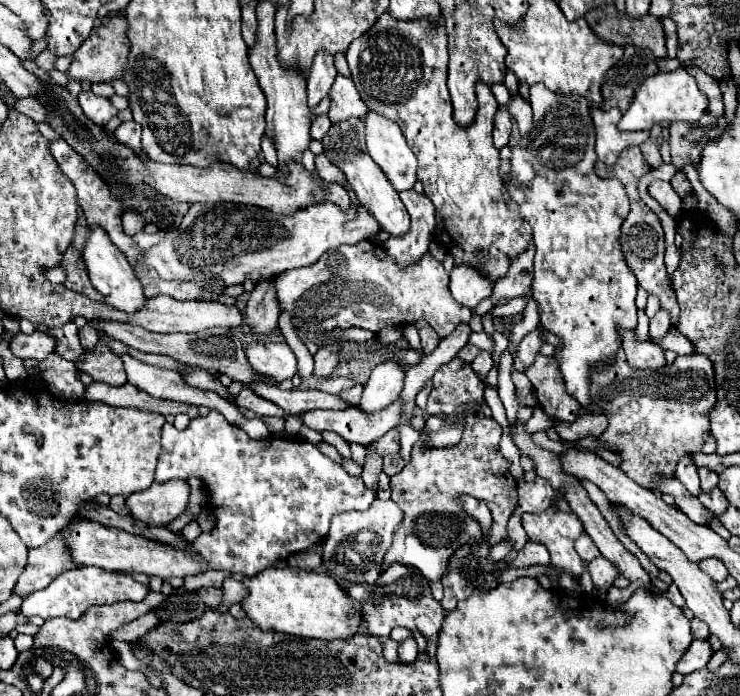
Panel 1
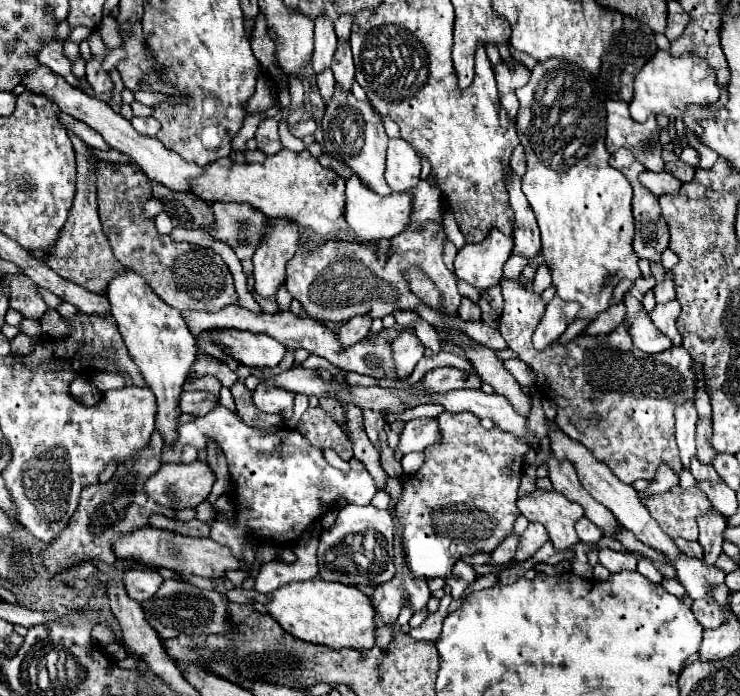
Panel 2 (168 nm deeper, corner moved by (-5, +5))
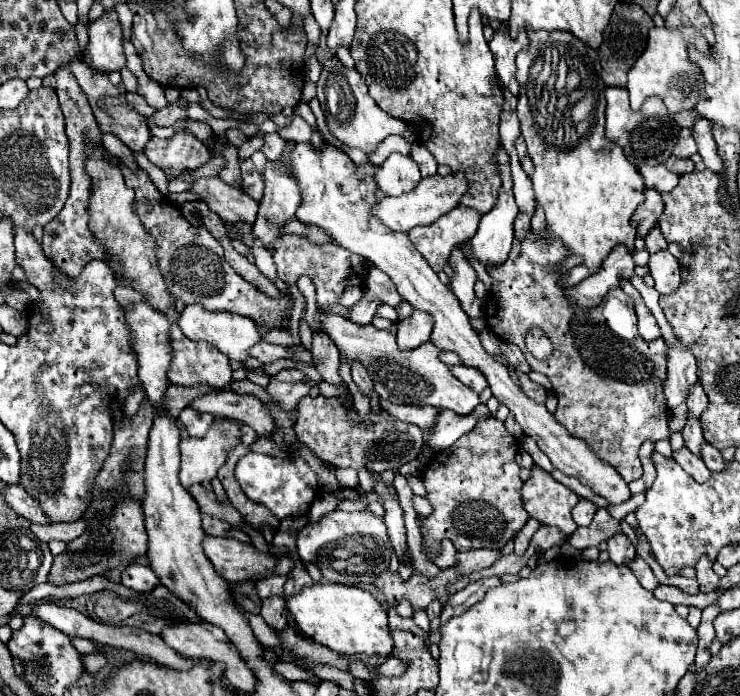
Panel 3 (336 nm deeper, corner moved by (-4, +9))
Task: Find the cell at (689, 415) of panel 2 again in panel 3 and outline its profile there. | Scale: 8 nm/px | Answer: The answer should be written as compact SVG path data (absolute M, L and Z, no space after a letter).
M680 340L676 344L668 344L668 378L664 384L664 394L670 408L686 402L690 386L698 380L696 376L696 358Z

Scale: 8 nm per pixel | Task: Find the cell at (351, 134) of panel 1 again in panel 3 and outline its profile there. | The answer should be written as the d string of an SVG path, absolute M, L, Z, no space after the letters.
M336 56L326 58L322 64L322 74L318 80L318 100L322 112L326 116L330 134L344 142L346 146L358 146L366 154L370 154L386 136L400 134L410 138L410 128L402 120L388 116L384 110L376 106L376 102L368 94L368 86L356 68L346 68Z

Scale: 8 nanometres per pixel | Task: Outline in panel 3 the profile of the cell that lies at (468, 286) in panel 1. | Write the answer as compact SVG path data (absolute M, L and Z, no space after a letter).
M502 146L500 150L494 154L494 160L496 160L496 168L498 168L498 174L500 174L500 180L502 180L502 186L500 186L500 192L498 192L498 202L496 206L486 212L480 220L480 226L478 226L478 232L474 238L468 240L466 246L462 246L462 250L472 250L472 254L482 262L482 264L502 264L506 258L508 258L508 252L510 252L510 246L512 246L512 240L514 240L514 218L518 214L518 208L516 208L516 202L514 202L514 196L512 196L512 176L510 176L510 160L508 160L508 154L502 152Z

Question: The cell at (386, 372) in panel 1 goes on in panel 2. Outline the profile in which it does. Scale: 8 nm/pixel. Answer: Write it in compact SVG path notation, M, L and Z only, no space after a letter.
M401 332L393 344L393 362L395 362L395 374L397 378L407 378L415 364L423 358L425 346L419 342L419 338L411 332Z

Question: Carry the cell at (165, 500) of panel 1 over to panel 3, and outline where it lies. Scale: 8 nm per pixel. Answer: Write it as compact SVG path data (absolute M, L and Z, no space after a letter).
M222 418L220 424L212 424L206 432L204 438L186 438L180 442L180 484L188 490L192 484L202 484L202 482L210 482L212 478L216 478L218 468L226 462L228 452L232 448L236 448L236 444L240 442L240 422L232 420L232 418Z

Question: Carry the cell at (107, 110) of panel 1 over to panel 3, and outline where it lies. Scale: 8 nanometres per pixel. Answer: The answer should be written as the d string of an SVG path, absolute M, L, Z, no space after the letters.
M104 10L100 18L90 22L88 28L90 42L88 42L88 58L92 60L94 68L112 72L122 70L126 66L126 56L122 48L122 26L118 22L116 10Z

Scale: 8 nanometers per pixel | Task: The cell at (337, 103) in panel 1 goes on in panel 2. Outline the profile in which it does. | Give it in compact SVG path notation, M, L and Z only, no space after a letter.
M339 42L337 44L337 52L335 52L335 60L331 64L331 70L335 74L335 82L343 92L351 92L353 80L355 80L355 66L353 66L353 58L351 58L351 48L347 42Z

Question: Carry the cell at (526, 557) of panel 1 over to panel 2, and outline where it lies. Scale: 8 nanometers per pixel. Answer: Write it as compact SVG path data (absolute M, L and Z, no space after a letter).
M529 524L527 530L521 534L521 544L515 554L515 562L525 562L531 558L545 542L549 542L549 534L543 524Z

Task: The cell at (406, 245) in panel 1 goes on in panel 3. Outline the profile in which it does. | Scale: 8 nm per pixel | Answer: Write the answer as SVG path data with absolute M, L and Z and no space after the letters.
M412 144L412 160L418 164L422 176L434 176L436 174L436 160L434 156L428 152L428 148L424 148L424 144Z

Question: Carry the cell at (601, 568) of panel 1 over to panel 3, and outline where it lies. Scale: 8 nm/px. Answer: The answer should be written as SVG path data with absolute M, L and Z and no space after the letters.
M618 532L608 540L608 554L614 564L626 564L636 556L636 548L624 532Z

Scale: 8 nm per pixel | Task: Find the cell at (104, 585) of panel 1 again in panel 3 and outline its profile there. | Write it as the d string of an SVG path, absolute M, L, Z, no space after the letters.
M134 562L122 570L120 582L126 588L132 588L136 592L150 592L152 588L156 588L156 584L160 584L158 576L152 572L150 566L142 566L142 564L134 564Z

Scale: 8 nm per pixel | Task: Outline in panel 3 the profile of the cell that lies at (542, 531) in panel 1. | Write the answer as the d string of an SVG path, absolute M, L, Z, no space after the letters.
M534 464L530 472L532 474L522 488L526 512L538 522L558 526L566 536L570 536L576 530L576 522L570 512L580 498L540 466Z

